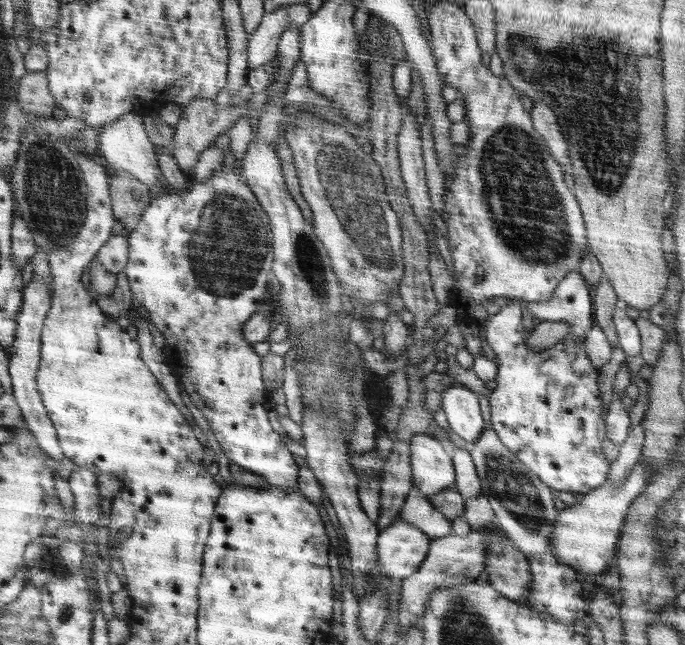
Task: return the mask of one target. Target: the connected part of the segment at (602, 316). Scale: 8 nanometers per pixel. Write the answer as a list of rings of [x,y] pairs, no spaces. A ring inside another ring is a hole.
[[[606,279],[598,284],[596,296],[594,296],[594,319],[595,324],[598,325],[604,334],[608,337],[611,347],[616,348],[619,343],[619,336],[614,324],[613,312],[618,298],[611,282]]]

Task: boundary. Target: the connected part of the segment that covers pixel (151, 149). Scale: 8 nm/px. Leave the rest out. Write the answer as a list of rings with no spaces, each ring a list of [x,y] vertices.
[[[126,112],[126,115],[118,117],[118,120],[100,126],[100,131],[97,133],[98,145],[101,149],[99,157],[106,160],[109,171],[129,172],[132,177],[146,184],[149,189],[157,189],[160,184],[164,184],[164,178],[159,169],[156,147],[150,143],[143,120],[143,117]]]

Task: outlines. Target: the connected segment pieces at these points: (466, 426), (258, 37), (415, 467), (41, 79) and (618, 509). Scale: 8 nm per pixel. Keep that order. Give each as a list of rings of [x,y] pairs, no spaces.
[[[463,385],[449,386],[441,394],[441,408],[448,420],[448,430],[456,432],[468,444],[474,442],[485,429],[479,396]]]
[[[306,3],[280,5],[274,12],[265,13],[258,28],[251,32],[247,48],[249,70],[266,64],[277,54],[281,34],[289,24],[302,27],[312,12]]]
[[[426,433],[411,436],[411,481],[427,498],[441,490],[454,488],[455,470],[440,441]]]
[[[46,71],[30,72],[22,78],[19,103],[28,115],[37,118],[52,117],[54,107],[58,104],[49,91]]]
[[[638,462],[631,475],[622,484],[612,484],[606,480],[600,487],[591,490],[580,503],[566,506],[559,510],[553,526],[553,536],[549,539],[549,547],[557,561],[577,570],[583,580],[592,580],[592,576],[600,576],[611,565],[610,560],[616,550],[616,542],[620,536],[620,526],[625,522],[626,514],[645,490],[651,477],[651,468]]]

